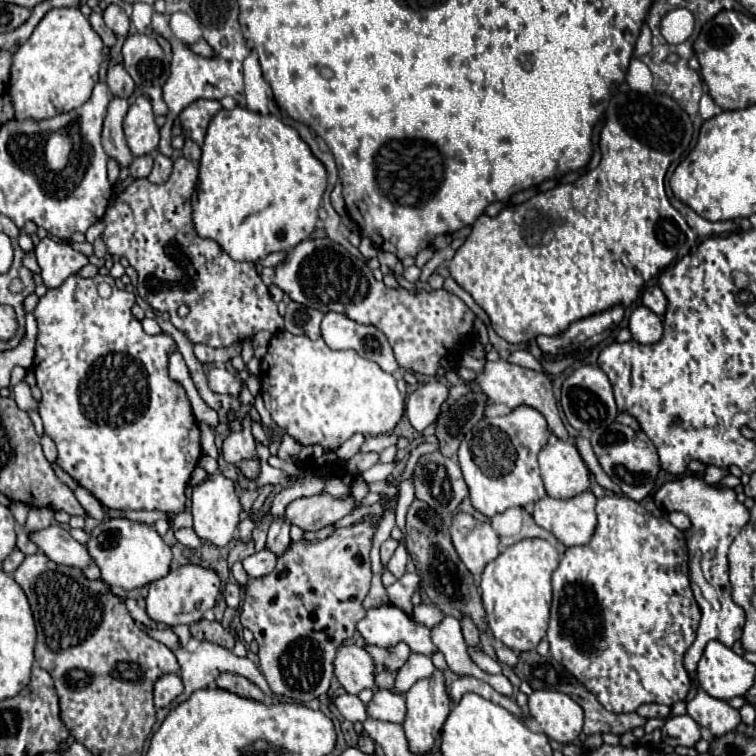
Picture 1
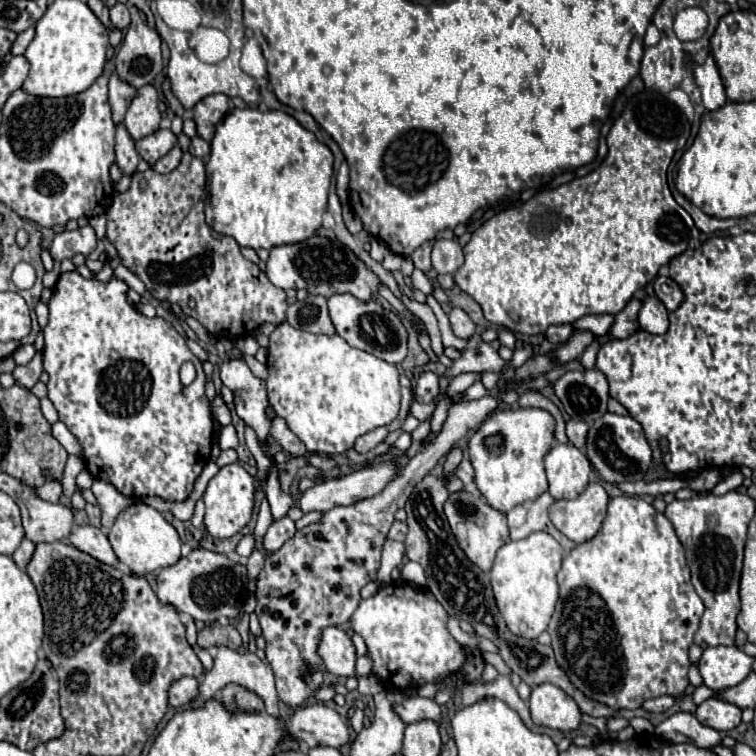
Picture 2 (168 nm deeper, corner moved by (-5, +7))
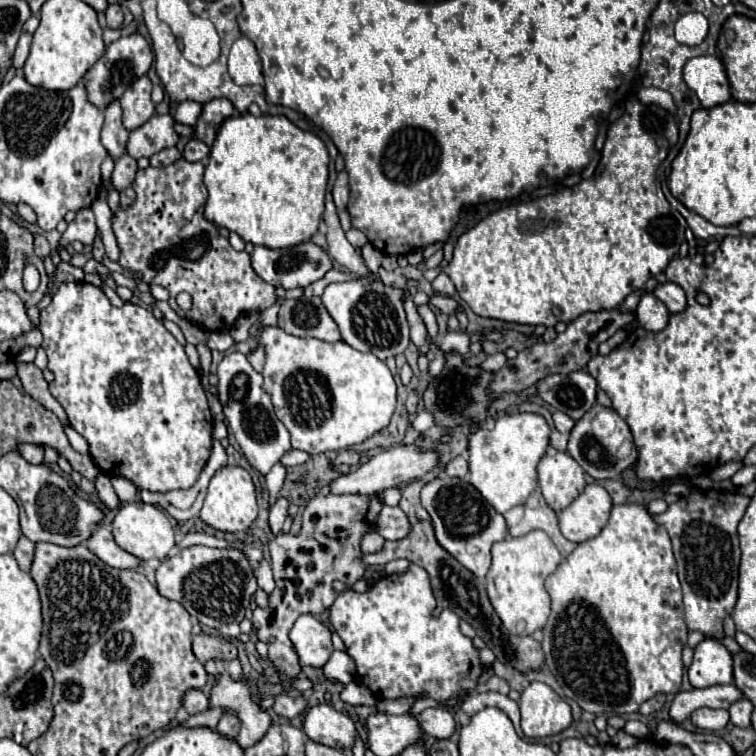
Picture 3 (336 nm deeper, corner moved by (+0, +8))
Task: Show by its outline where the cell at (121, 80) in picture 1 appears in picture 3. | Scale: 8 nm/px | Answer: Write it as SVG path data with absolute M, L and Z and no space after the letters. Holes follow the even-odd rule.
M114 100L106 108L106 120L102 128L102 144L108 150L108 156L112 160L118 160L126 154L126 142L128 142L128 130L122 126L122 108L118 106L118 100Z

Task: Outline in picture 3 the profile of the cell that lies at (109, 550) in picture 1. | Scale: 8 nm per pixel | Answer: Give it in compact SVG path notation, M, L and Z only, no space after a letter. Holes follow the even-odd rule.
M142 500L128 502L120 506L112 524L114 524L114 540L118 542L118 546L142 560L166 558L166 554L174 548L174 526L170 524L164 510L156 508L154 504L144 504Z

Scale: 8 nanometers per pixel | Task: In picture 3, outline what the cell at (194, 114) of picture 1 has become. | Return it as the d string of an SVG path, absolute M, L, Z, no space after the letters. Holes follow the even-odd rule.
M216 98L216 100L206 102L204 110L202 110L202 116L198 118L198 124L194 126L196 128L196 138L202 140L204 144L212 146L220 124L226 118L230 118L232 114L234 114L234 106L226 98Z

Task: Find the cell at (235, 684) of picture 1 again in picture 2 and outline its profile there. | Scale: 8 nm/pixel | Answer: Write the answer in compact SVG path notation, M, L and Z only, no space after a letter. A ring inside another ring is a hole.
M229 683L227 687L223 687L221 701L229 711L265 711L263 699L257 693L241 687L239 683Z

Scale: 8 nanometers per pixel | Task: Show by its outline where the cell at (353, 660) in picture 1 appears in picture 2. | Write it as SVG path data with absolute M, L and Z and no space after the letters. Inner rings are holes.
M327 627L327 631L323 631L319 655L323 655L323 661L329 673L335 673L341 677L357 677L355 645L343 629Z

